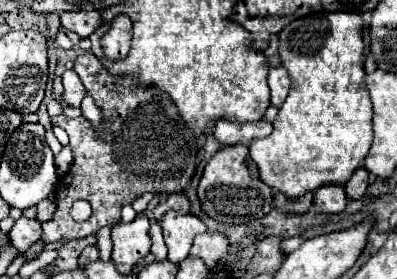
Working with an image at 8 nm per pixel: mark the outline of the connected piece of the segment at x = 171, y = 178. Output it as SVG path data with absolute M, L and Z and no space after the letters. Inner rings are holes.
M91 52L81 54L73 68L85 90L93 96L95 104L103 112L103 124L93 128L93 124L79 116L67 118L59 114L53 118L53 126L63 128L69 134L69 148L73 150L73 166L67 176L57 184L57 212L53 220L42 223L43 242L57 242L61 238L75 240L89 234L97 234L103 226L115 226L121 220L121 206L131 204L147 192L183 192L197 166L197 142L193 130L183 122L175 102L169 94L153 86L139 84L135 76L115 76L103 68L99 58ZM75 200L87 200L93 206L93 214L85 222L75 222L71 218L71 206Z

